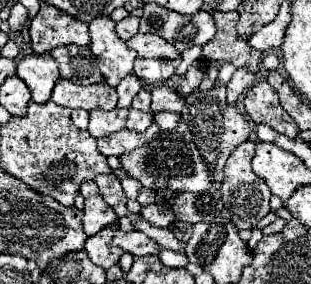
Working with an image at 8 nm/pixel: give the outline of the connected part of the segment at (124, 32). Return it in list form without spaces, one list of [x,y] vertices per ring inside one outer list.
[[[127,16],[121,22],[117,22],[115,32],[121,40],[129,40],[135,32],[139,32],[139,18],[137,16]]]

